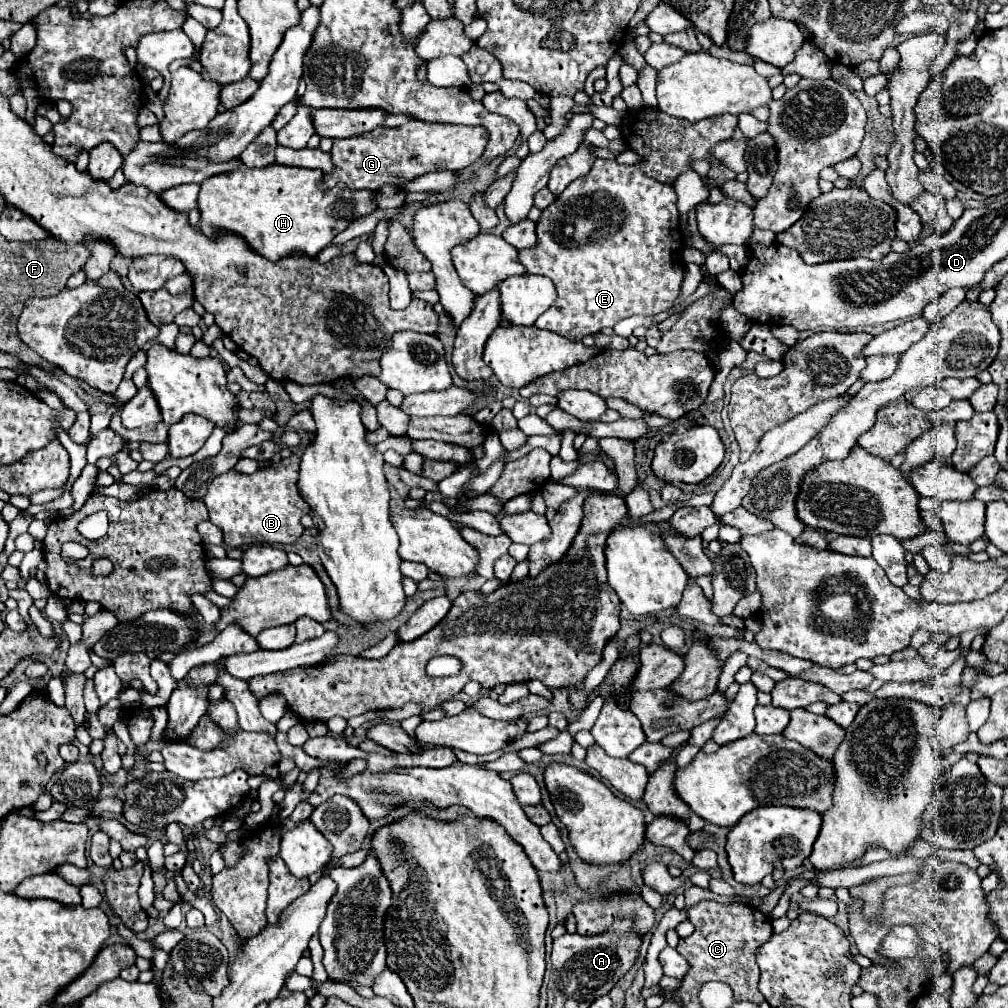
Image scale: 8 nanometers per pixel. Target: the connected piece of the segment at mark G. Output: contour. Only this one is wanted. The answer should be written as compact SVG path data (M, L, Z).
M411 120L397 128L375 128L361 136L333 140L331 158L335 172L327 174L321 188L331 188L337 182L345 182L351 190L379 190L383 184L401 184L435 170L461 170L473 164L487 146L487 130L479 126L459 124L425 124L423 120Z

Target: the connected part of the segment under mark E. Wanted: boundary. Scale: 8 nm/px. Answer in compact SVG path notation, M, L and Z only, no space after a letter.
M595 160L593 168L589 170L587 176L581 176L581 180L573 180L563 192L561 196L555 198L553 204L549 204L539 222L537 222L537 244L535 248L529 248L529 250L519 250L519 262L531 272L531 274L543 274L543 276L549 276L557 288L557 300L555 304L543 312L535 326L537 328L543 328L543 330L551 330L551 332L557 332L569 340L575 340L579 342L583 336L587 334L595 334L599 332L601 328L605 326L615 326L617 322L629 318L629 316L635 316L635 314L645 314L645 316L655 316L659 312L665 312L669 310L677 296L679 296L679 290L681 290L681 282L683 282L683 274L685 274L685 268L681 266L681 252L683 252L683 236L681 236L681 230L679 230L679 210L677 210L677 194L673 190L673 186L669 184L661 184L649 176L645 176L637 166L621 166L617 164L615 160Z

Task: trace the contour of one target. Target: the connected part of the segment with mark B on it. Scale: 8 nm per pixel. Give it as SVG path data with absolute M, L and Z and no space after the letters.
M291 454L289 458L281 458L271 462L271 466L257 470L255 474L241 474L237 470L229 470L221 476L217 476L207 494L203 496L203 502L209 510L209 520L223 530L223 540L231 548L243 548L251 544L293 544L301 532L301 516L309 514L307 502L299 496L297 490L297 472L299 472L299 456Z

